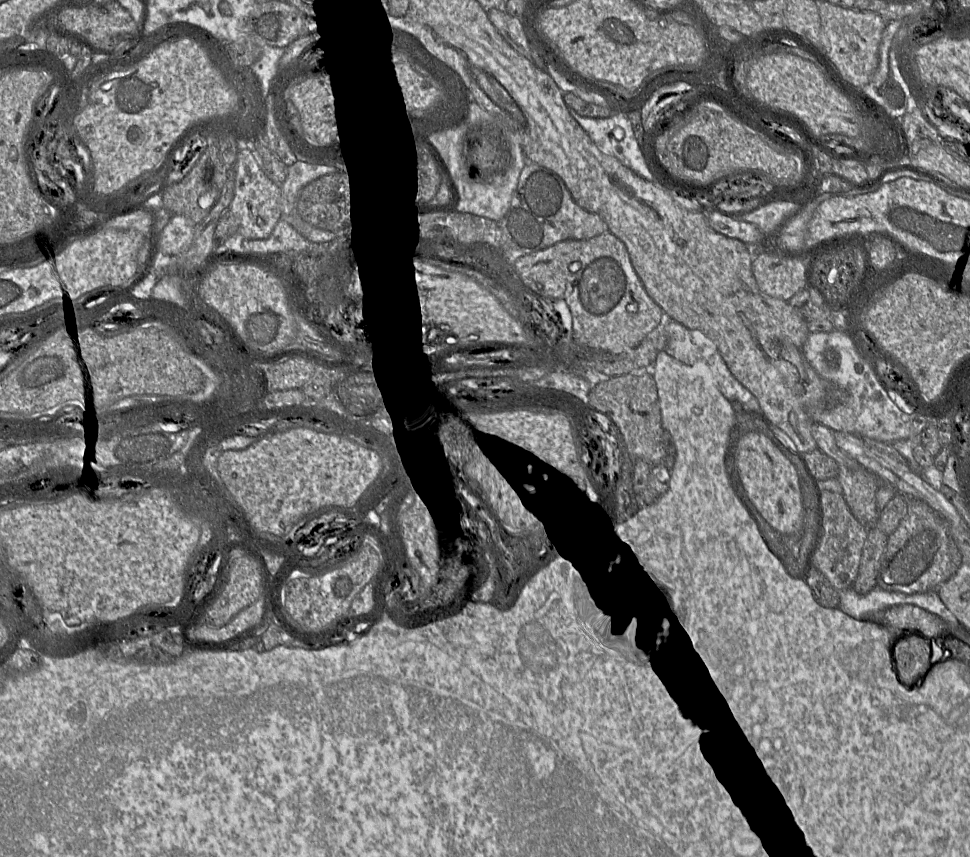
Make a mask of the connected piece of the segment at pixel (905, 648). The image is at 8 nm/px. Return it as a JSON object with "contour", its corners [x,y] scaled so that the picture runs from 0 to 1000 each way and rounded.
{"contour":[[[939,736],[928,742],[929,747],[923,747],[921,754],[923,760],[923,770],[926,779],[927,795],[932,800],[945,798],[946,795],[955,789],[956,783],[961,777],[961,756],[958,746],[951,744],[952,741],[946,736]]]}

